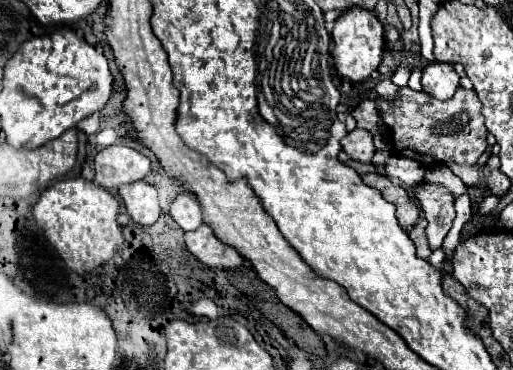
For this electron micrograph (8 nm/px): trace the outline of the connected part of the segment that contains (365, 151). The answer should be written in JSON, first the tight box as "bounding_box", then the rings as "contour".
{"bounding_box":[343,128,375,162],"contour":[[[355,128],[343,138],[343,150],[353,158],[361,162],[371,162],[371,156],[375,152],[373,146],[373,134],[365,128]]]}

